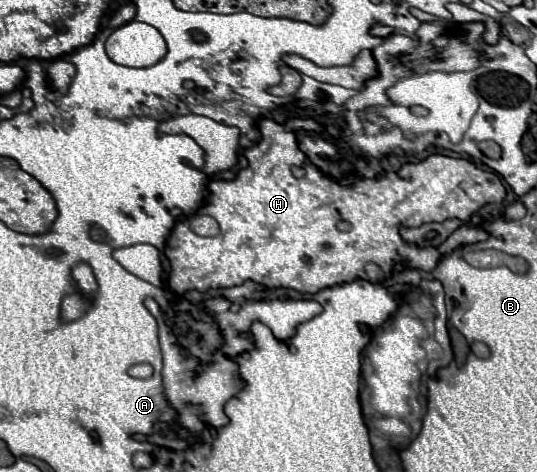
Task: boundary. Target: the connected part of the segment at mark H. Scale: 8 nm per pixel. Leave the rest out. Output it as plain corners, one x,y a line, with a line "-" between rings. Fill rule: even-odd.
262,118
258,120
260,128
260,142
244,152
248,166
240,170
232,180
212,178
208,188
212,196
208,198
208,204
200,208
200,214
212,216
220,224
220,234
212,238
202,238
194,232
188,232
184,228
184,222
178,222
172,236
166,244
166,256
170,260
172,272
168,278
168,284
176,292
186,290
200,290
206,292
210,288
222,288
222,286
240,286
246,280
254,280
258,284
264,284
268,288
290,288
296,292
316,294
322,288
330,288
342,282
352,282
356,278
364,278
364,264
376,262
386,274
392,274
402,268
402,260
410,259
410,268
432,272
436,268
436,260
442,255
449,254
464,245
481,242
488,238
489,234
484,227
475,229
470,224
472,214
488,204
488,202
502,202
506,198
506,188
500,180
500,176
488,176
484,170
480,170
476,164
472,164
466,158
452,158
444,154
432,154
416,164
406,162
396,172
384,172
376,178
356,178
354,174
346,174
342,180
332,180
328,174
318,170
308,156
298,148
296,132
314,132
324,134
326,128
316,122
314,118
288,118
284,124
278,124
276,120
-
292,168
304,168
306,174
302,178
296,178
292,174
-
457,218
465,222
455,231
454,238
450,240
450,248
425,248
425,253
420,253
417,248
406,243
400,238
400,230
408,226
422,226
428,222
444,222
444,220
-
338,222
348,222
350,230
338,230

